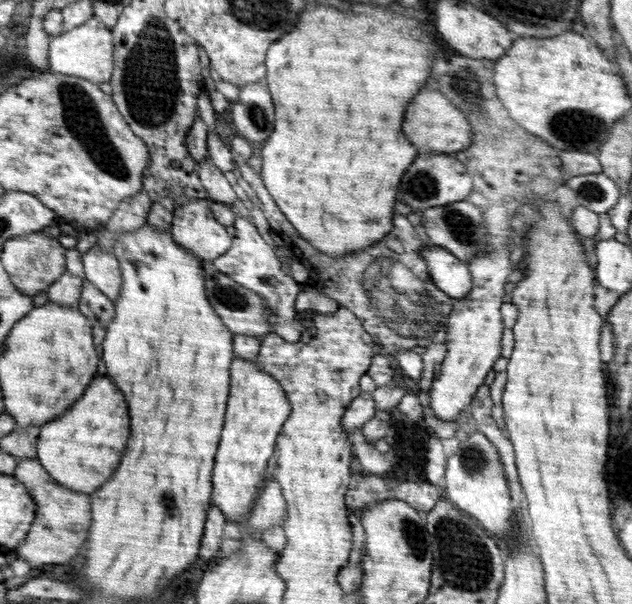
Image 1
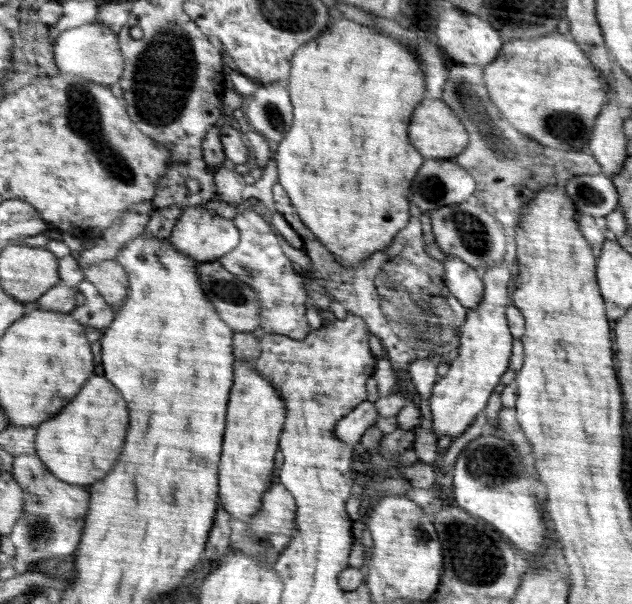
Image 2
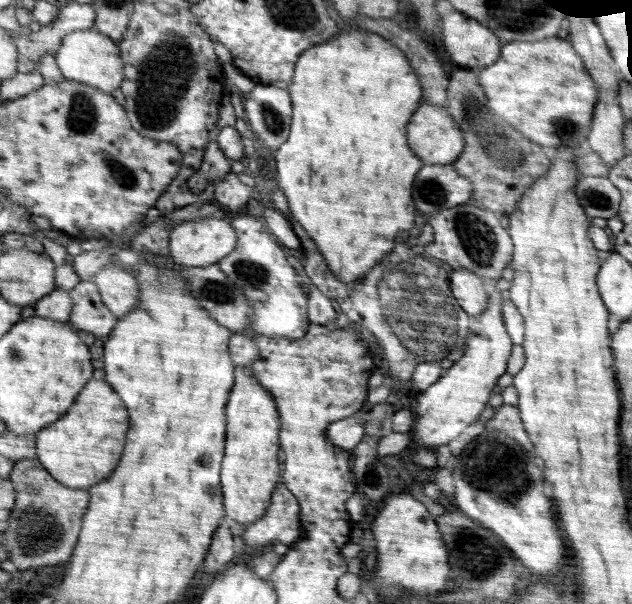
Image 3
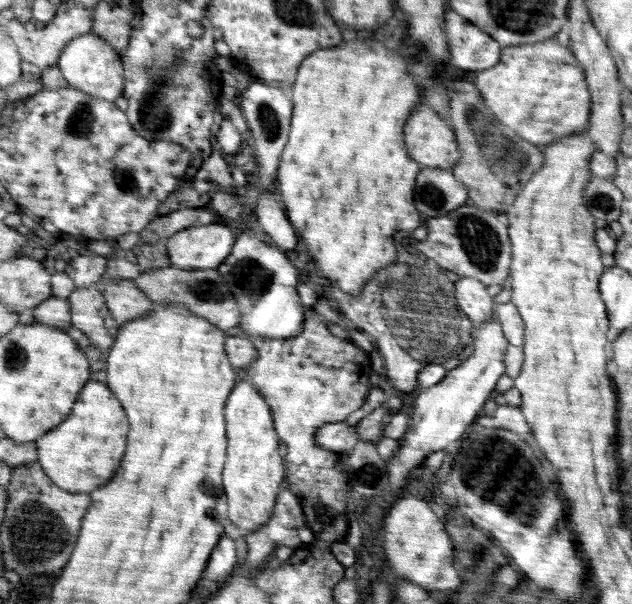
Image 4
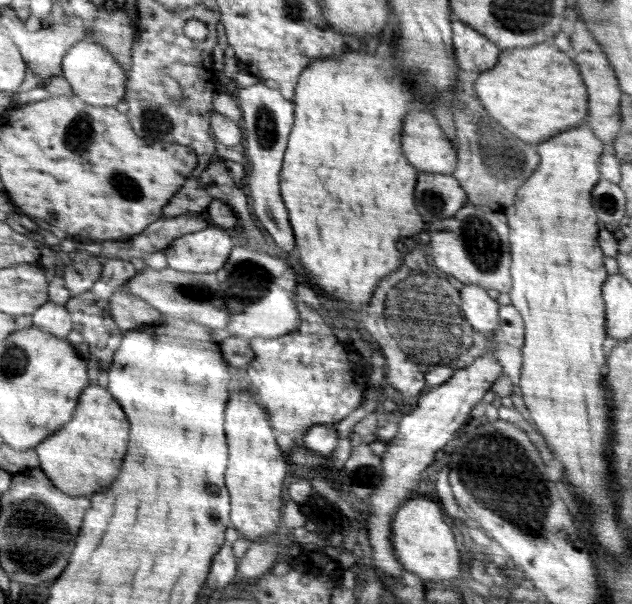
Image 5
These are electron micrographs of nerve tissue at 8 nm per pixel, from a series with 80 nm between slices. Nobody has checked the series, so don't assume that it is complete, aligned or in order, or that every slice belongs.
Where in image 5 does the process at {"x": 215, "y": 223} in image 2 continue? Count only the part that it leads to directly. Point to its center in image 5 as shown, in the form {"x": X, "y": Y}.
{"x": 205, "y": 251}

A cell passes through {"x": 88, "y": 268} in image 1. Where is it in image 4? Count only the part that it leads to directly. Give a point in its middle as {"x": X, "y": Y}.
{"x": 125, "y": 302}

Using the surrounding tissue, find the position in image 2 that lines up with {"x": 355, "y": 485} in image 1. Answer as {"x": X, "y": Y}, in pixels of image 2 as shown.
{"x": 356, "y": 484}

